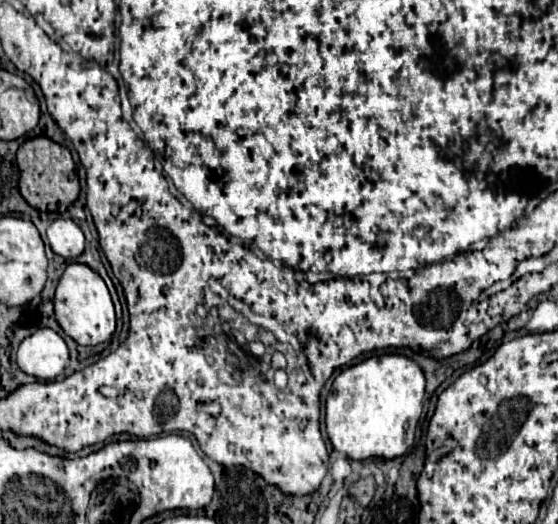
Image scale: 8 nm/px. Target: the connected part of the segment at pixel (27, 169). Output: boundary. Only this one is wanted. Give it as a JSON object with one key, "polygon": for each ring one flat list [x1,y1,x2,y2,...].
{"polygon":[[31,138,23,142,17,150,17,166,19,166,19,192,39,212,59,212,63,214,79,196,79,180,75,174,75,162,71,152,49,140,49,138]]}

